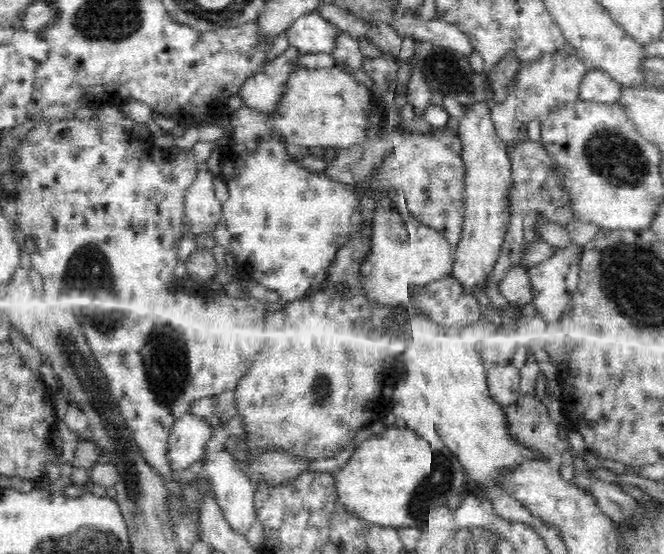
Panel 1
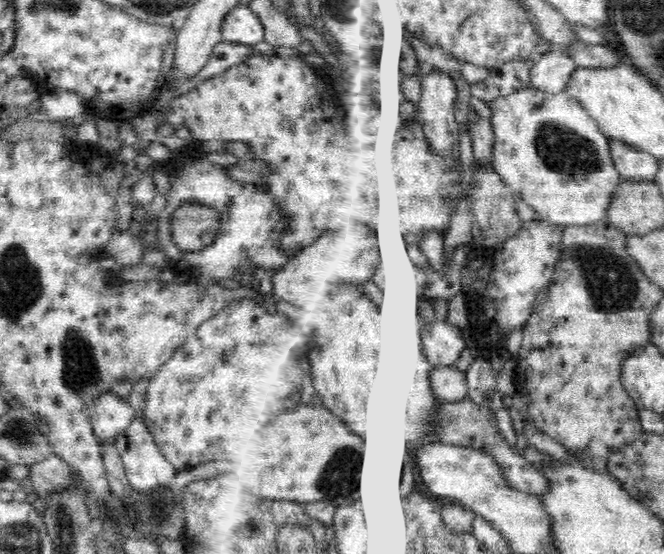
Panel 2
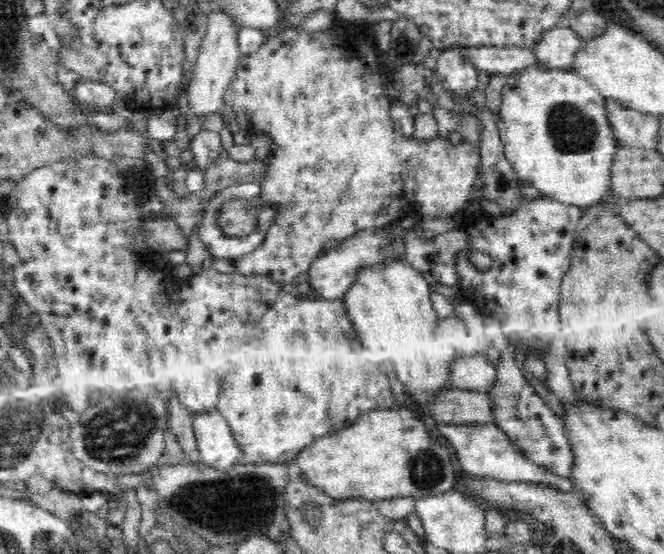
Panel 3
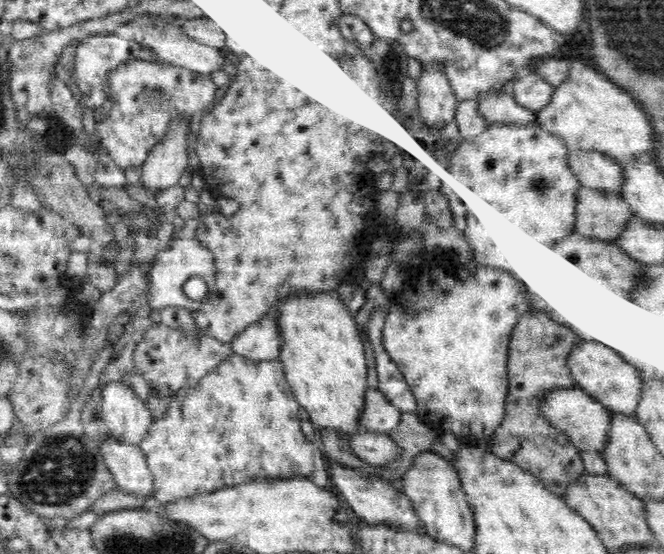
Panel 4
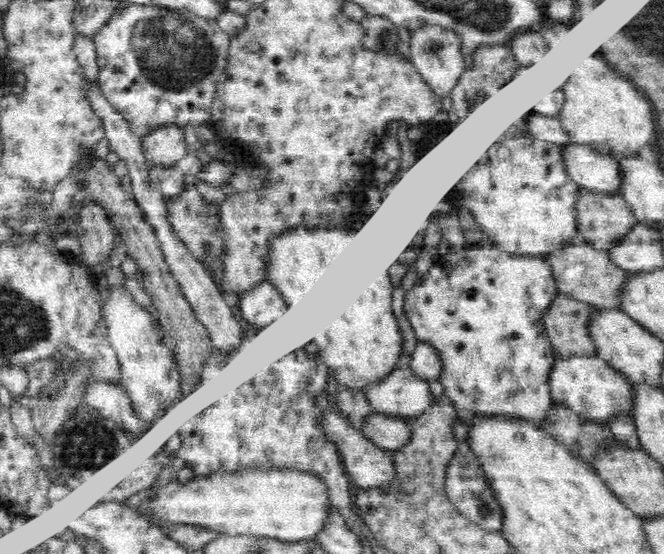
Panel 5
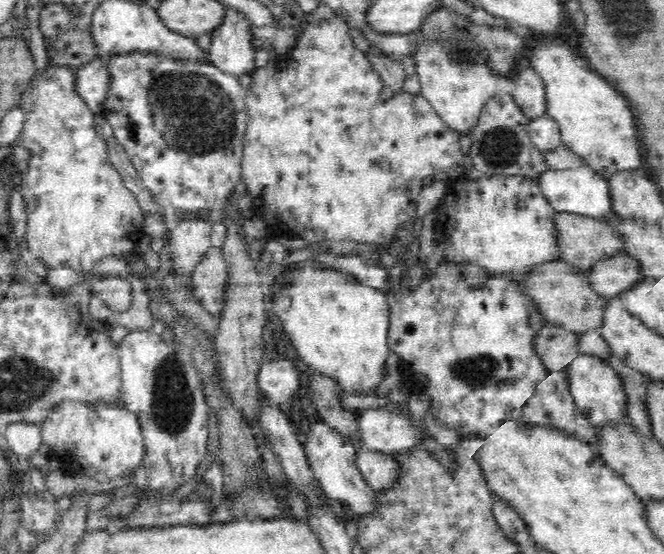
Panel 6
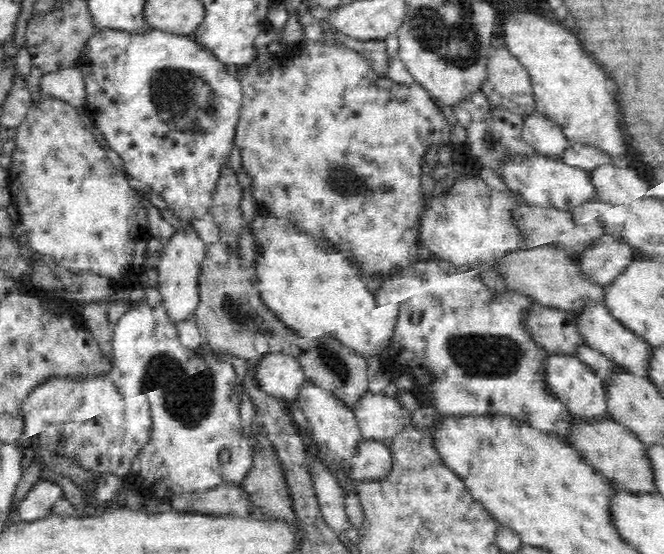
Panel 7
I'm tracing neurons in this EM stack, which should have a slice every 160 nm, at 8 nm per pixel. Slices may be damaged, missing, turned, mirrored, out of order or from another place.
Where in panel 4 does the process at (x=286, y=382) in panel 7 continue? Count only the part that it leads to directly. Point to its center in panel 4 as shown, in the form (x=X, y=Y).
(x=262, y=342)

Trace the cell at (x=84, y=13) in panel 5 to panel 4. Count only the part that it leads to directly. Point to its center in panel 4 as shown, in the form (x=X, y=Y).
(x=97, y=58)

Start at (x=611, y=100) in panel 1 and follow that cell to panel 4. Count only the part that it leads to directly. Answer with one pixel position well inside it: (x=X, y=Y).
(x=536, y=93)

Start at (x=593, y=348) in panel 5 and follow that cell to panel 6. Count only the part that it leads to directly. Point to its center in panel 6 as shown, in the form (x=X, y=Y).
(x=561, y=350)

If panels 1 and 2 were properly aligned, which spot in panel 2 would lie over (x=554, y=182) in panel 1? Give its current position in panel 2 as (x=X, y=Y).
(x=519, y=176)

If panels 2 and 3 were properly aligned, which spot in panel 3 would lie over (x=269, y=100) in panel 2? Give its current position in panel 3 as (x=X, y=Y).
(x=301, y=82)

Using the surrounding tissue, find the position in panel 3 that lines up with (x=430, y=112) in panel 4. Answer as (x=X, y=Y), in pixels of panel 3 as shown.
(x=450, y=67)

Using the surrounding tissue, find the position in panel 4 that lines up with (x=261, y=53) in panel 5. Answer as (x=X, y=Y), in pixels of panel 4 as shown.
(x=242, y=100)

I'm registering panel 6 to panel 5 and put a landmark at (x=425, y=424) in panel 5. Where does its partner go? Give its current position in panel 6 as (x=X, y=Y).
(x=437, y=456)

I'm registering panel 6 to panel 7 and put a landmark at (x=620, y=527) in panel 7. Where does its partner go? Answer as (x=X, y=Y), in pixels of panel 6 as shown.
(x=625, y=523)

